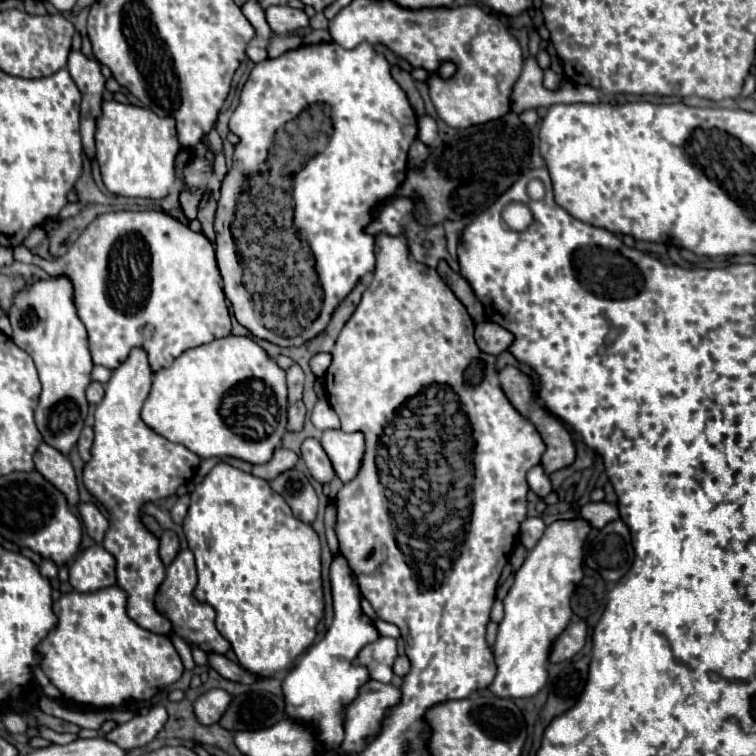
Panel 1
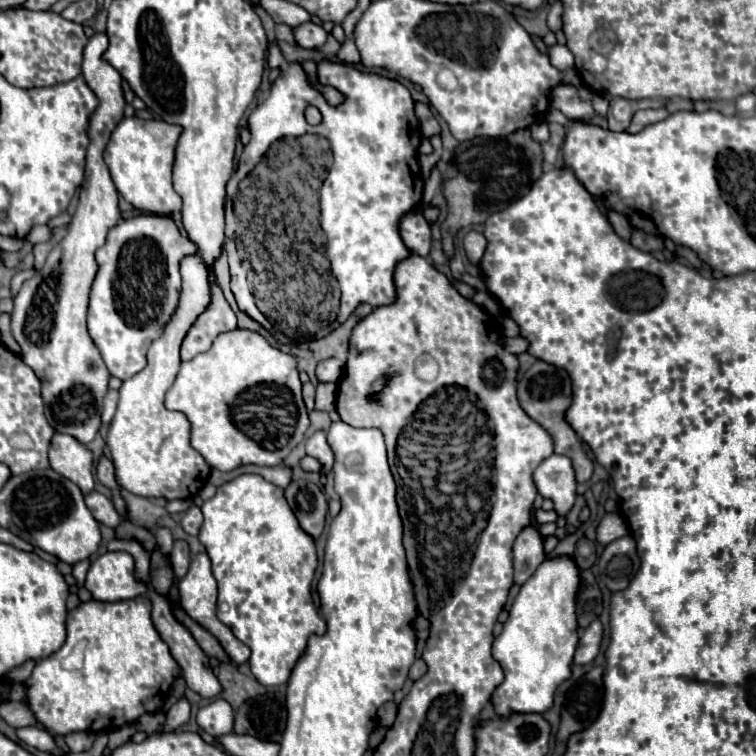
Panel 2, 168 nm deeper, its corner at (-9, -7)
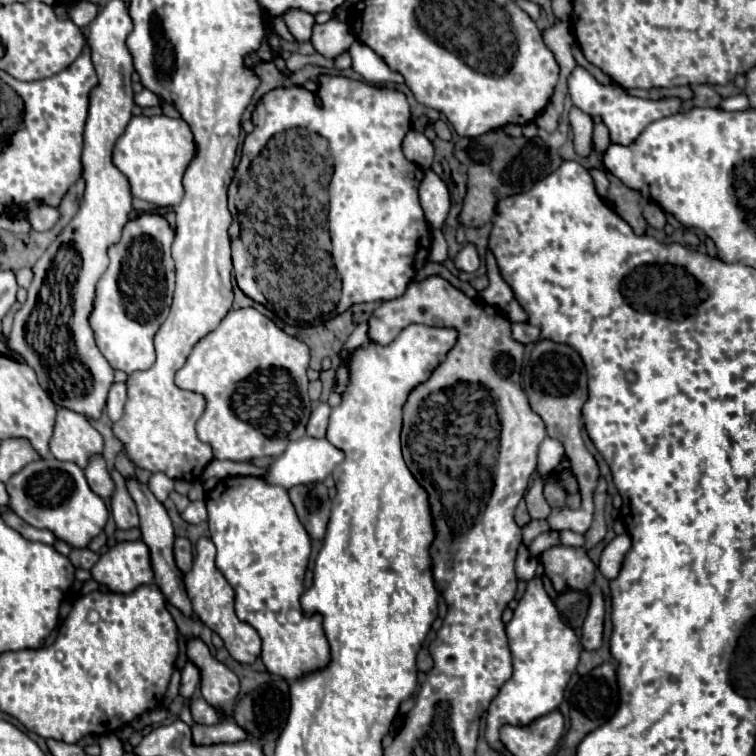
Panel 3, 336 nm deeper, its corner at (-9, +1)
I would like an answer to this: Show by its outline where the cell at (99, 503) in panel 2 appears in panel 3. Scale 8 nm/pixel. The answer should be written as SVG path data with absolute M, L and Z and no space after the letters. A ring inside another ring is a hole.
M92 455L84 473L86 473L86 479L90 483L90 489L96 495L108 499L114 493L114 481L112 481L112 475L110 475L102 455Z

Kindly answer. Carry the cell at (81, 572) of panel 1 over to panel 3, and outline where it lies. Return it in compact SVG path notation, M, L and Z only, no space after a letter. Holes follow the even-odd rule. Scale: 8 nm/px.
M124 541L124 543L114 545L92 567L92 577L98 583L108 585L114 593L132 593L136 587L154 581L154 571L152 571L152 563L150 563L148 545L144 541Z

